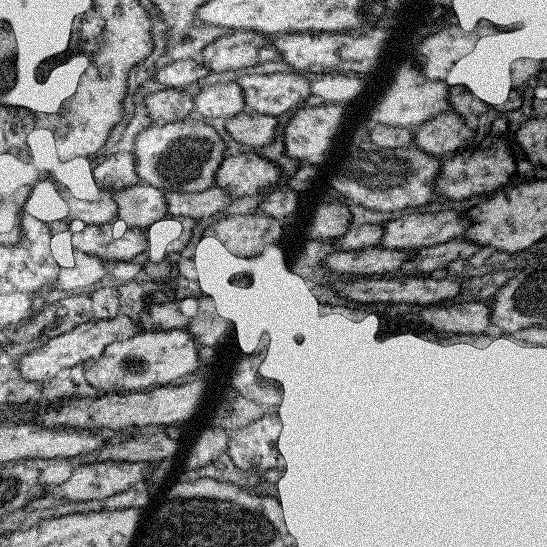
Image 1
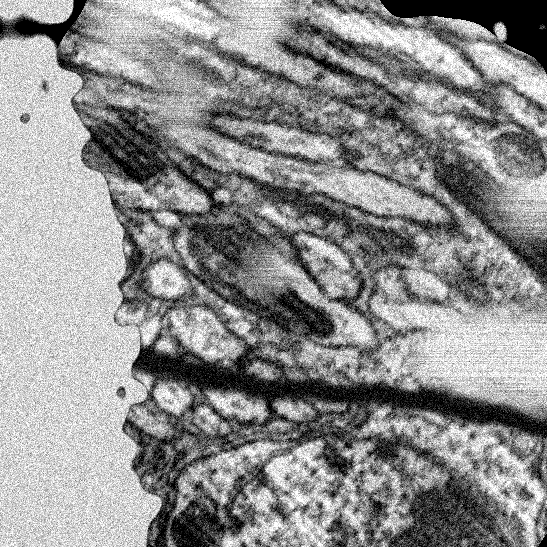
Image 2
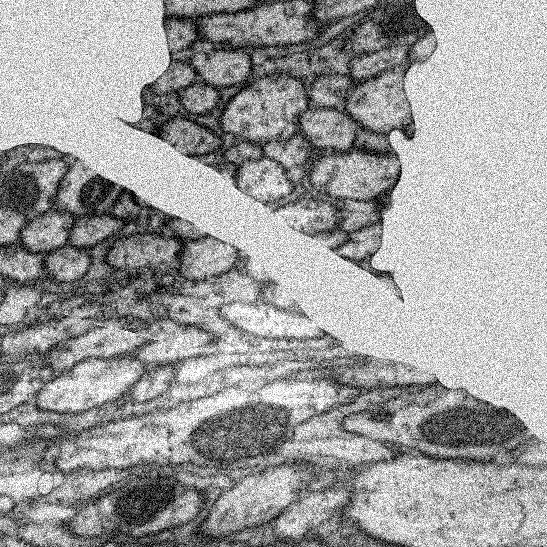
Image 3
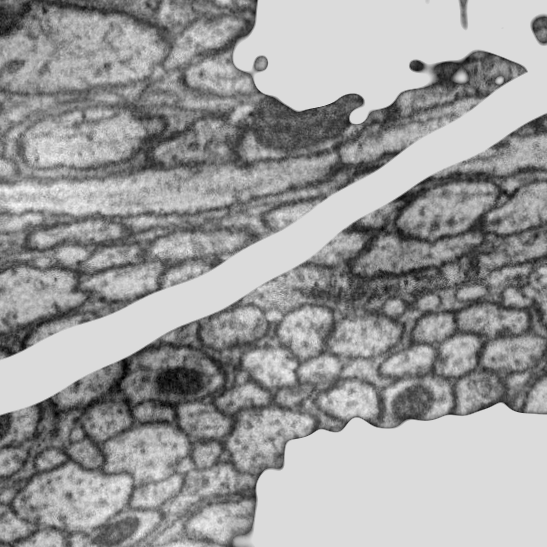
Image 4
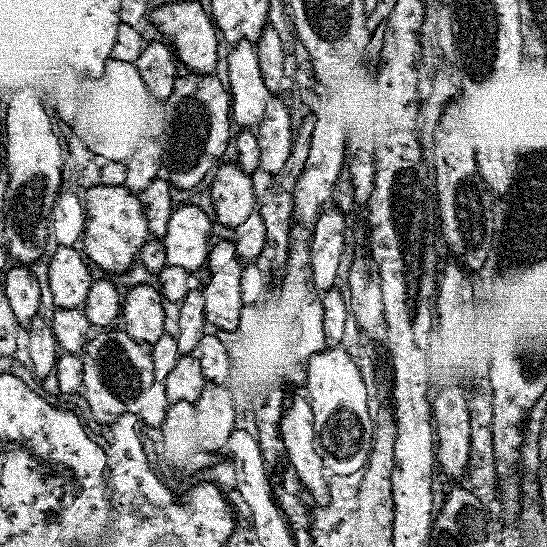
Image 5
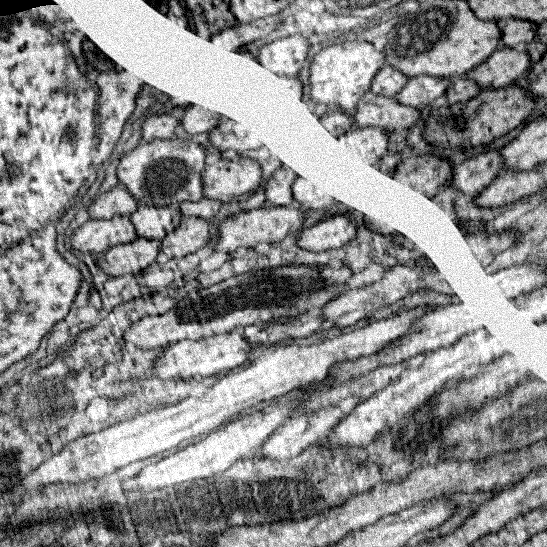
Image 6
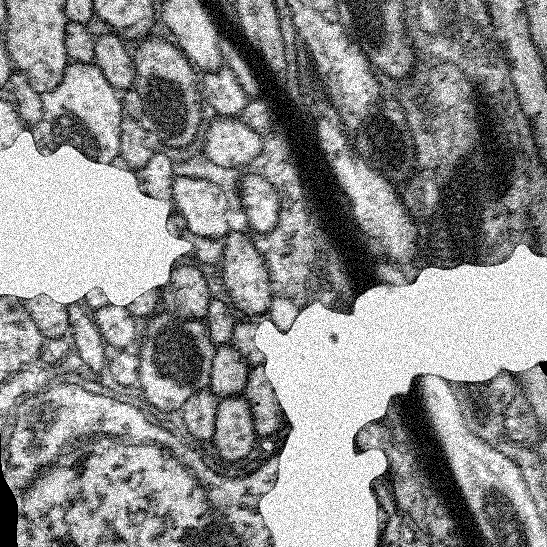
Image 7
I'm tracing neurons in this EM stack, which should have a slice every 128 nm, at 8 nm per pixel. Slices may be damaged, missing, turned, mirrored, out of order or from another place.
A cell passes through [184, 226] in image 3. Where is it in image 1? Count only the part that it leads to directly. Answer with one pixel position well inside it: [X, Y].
[284, 202]

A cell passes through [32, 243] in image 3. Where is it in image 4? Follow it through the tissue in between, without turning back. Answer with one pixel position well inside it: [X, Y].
[455, 357]

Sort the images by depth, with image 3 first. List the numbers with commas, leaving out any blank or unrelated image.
3, 4, 1, 5, 7, 6, 2

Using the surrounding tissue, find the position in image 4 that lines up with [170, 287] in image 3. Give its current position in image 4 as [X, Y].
[357, 293]

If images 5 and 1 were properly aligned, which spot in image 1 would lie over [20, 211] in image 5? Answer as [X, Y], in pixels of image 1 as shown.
[355, 40]

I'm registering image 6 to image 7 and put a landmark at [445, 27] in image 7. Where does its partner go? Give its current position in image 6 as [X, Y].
[505, 492]

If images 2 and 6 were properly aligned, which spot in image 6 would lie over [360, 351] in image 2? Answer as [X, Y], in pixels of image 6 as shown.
[154, 319]

